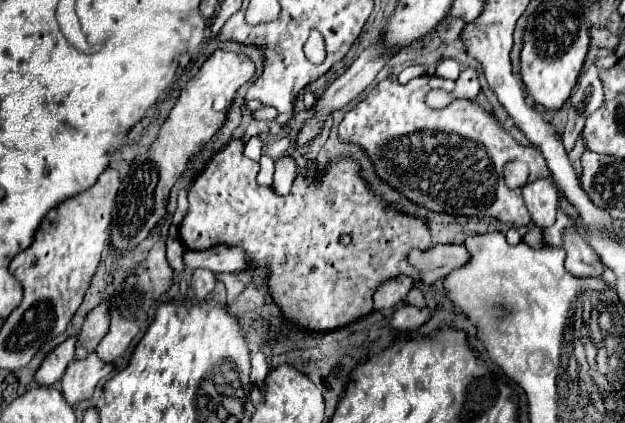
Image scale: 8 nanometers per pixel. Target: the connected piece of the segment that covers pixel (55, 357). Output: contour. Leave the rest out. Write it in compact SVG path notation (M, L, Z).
M76 336L68 338L52 354L48 354L48 358L42 362L40 370L36 372L34 380L42 386L52 386L52 384L60 382L68 364L74 360L74 344L76 344Z

